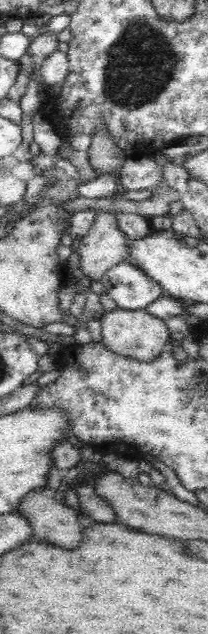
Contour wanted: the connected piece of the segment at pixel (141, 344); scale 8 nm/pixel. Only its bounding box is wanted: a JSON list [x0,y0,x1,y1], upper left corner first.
[99,308,170,363]

